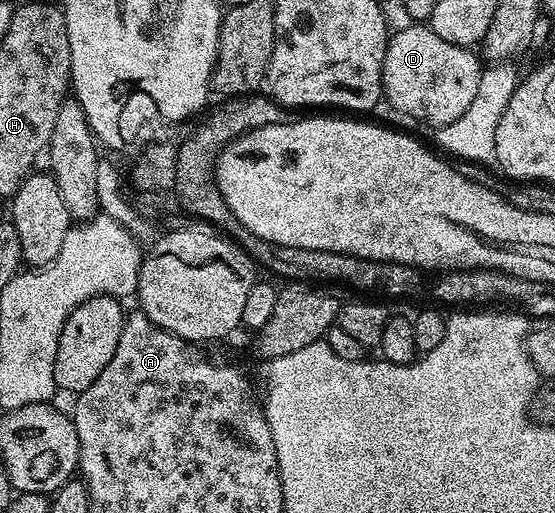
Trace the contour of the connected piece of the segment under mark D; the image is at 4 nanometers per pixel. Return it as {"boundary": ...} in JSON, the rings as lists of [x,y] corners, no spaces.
{"boundary":[[[408,26],[412,27],[404,27],[389,38],[382,69],[383,98],[394,110],[439,129],[458,121],[470,109],[470,101],[478,93],[482,59],[475,50],[442,41],[431,26]]]}

